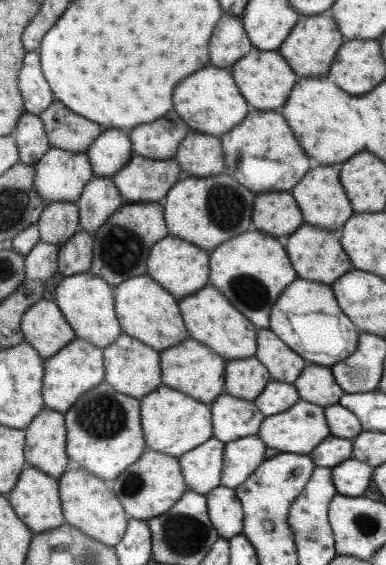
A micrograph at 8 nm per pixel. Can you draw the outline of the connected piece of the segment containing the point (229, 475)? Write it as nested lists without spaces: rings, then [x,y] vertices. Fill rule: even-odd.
[[[256,435],[223,444],[220,486],[237,488],[264,460],[266,446]]]

